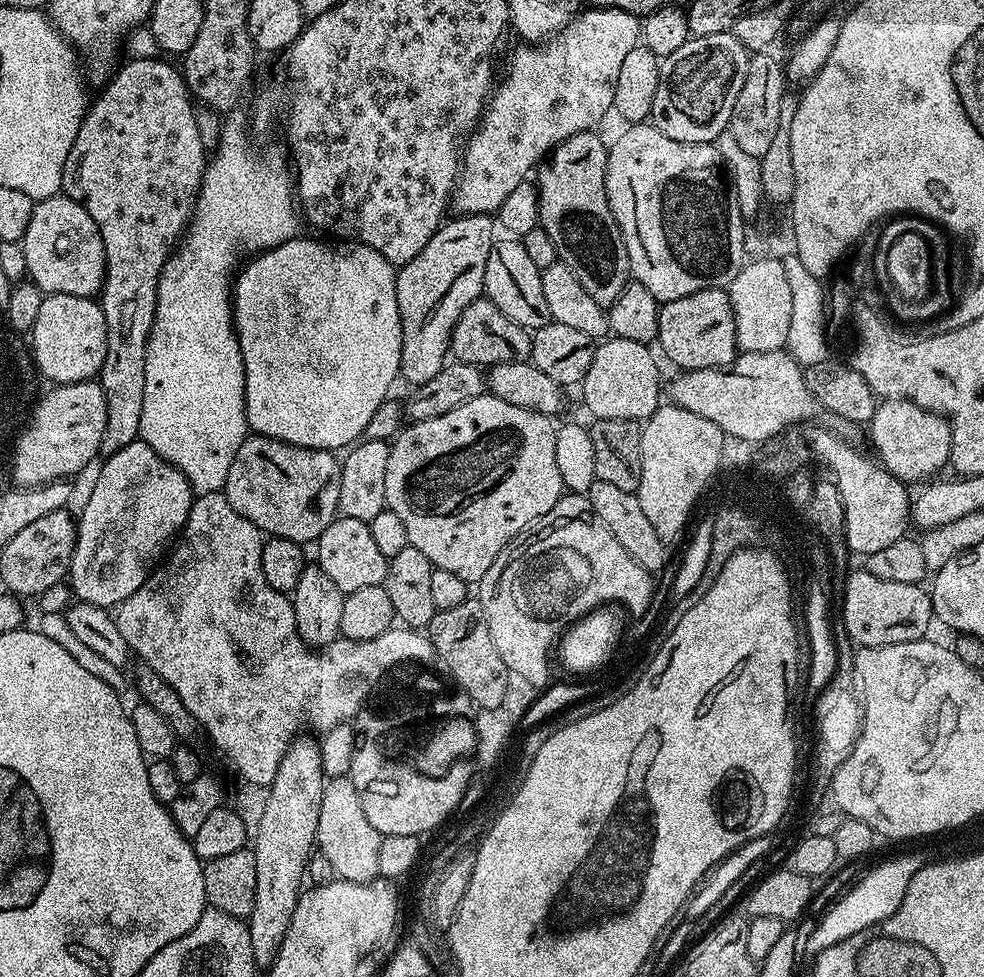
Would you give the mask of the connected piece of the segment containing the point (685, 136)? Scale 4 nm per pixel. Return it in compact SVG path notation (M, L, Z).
M732 30L689 38L678 50L662 60L658 88L654 93L651 123L655 124L659 132L666 134L666 138L674 138L674 142L710 144L719 141L728 131L730 114L734 114L734 102L738 102L738 94L742 91L740 84L746 82L749 59L748 49Z

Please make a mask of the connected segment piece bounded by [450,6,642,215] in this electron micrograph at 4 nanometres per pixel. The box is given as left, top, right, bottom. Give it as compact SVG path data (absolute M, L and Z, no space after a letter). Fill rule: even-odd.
M589 8L589 12L577 12L575 18L556 35L549 36L543 42L525 43L520 46L524 48L513 54L508 64L508 77L495 85L478 127L466 141L462 167L450 201L451 207L457 208L457 213L494 214L502 202L506 202L507 196L533 175L534 169L552 149L574 134L593 131L600 126L596 124L603 122L604 115L613 111L618 74L621 73L626 54L641 43L642 20L626 10Z

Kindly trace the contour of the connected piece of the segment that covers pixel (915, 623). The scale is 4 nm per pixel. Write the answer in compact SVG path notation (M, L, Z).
M867 570L852 572L844 584L844 609L842 615L846 622L846 630L853 644L860 648L877 648L902 642L923 640L929 635L928 627L934 624L932 598L927 587L906 582L885 582L883 578L874 578Z

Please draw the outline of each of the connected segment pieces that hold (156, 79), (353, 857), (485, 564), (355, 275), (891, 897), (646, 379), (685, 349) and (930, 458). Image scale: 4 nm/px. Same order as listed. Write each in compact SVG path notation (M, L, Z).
M132 60L122 64L120 73L118 68L111 77L113 80L101 90L100 100L89 103L62 170L63 195L84 205L90 218L94 218L108 263L108 274L98 296L106 318L106 358L98 373L108 411L106 434L102 434L100 447L100 456L104 458L122 450L122 446L130 446L139 437L142 394L146 390L146 346L156 313L158 282L168 257L176 251L192 219L206 167L200 124L181 69L171 68L164 60Z
M334 776L325 783L322 794L322 810L318 814L316 848L329 859L335 875L341 880L368 884L380 876L378 870L378 846L380 832L366 822L362 814L362 801L358 798L355 779Z
M491 394L474 398L450 410L450 414L409 423L390 444L390 462L386 462L387 511L398 514L398 518L402 518L402 523L406 525L406 538L409 545L417 547L426 554L433 568L450 570L450 574L462 578L468 585L475 585L486 574L486 570L494 566L494 558L498 558L502 549L509 547L512 541L525 530L531 529L537 522L543 521L549 514L557 511L560 498L565 495L566 489L562 482L562 474L558 474L558 461L554 455L556 429L557 425L549 417L538 414L534 410L522 410L522 406L510 406L510 402L502 402L502 398Z
M287 240L277 248L269 248L251 257L248 265L235 273L232 289L232 327L240 340L244 366L244 401L246 402L249 429L260 436L272 437L287 444L300 445L303 448L337 451L355 443L364 433L366 423L374 416L378 406L389 397L392 383L400 376L402 358L402 318L398 314L398 290L396 289L397 269L378 250L355 242L328 242Z
M904 854L878 865L865 877L863 875L834 907L829 908L819 917L816 928L813 934L810 934L807 944L806 956L808 960L815 961L822 950L829 949L830 946L837 945L838 942L844 941L855 933L860 933L878 921L889 917L901 905L910 879L917 873L917 870L924 867L925 863L925 857L922 858L918 854Z
M620 337L603 339L596 347L590 368L580 383L582 398L593 419L622 418L642 422L661 405L660 374L647 345Z
M707 288L686 298L661 303L656 340L664 356L680 370L725 368L738 355L734 306L724 288Z
M881 399L874 410L874 418L866 425L866 431L872 439L871 451L875 459L890 474L904 481L905 485L912 486L915 480L927 481L939 473L936 471L943 464L945 467L949 463L952 431L948 419L939 412L931 412L909 400Z

